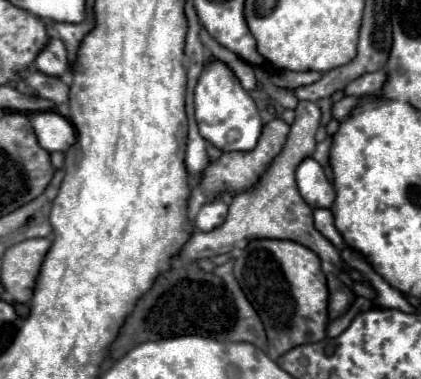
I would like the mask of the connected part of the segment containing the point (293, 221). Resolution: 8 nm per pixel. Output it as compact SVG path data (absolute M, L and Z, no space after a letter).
M299 101L295 109L295 123L291 125L291 133L287 137L287 143L281 151L279 157L273 159L271 167L267 173L259 179L259 183L233 197L229 215L225 223L209 233L203 231L193 231L189 241L181 247L179 255L181 259L191 259L191 261L201 261L201 259L211 259L221 253L229 253L235 247L245 249L253 239L291 239L297 241L311 251L315 251L323 261L333 263L339 269L345 269L345 261L339 255L339 249L335 249L315 227L313 227L313 209L299 197L297 183L295 183L295 169L299 163L307 157L313 155L315 151L315 131L321 123L321 109L317 103L311 101Z

